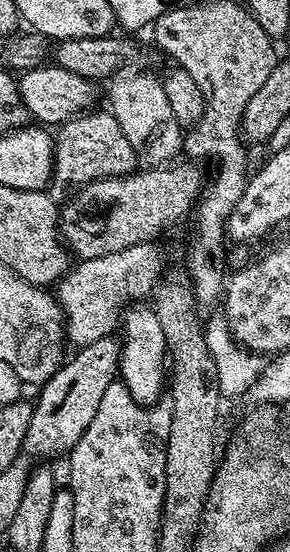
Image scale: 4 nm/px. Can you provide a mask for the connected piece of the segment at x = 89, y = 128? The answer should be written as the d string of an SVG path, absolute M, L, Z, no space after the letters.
M90 110L71 118L60 125L55 132L53 146L53 178L61 192L74 186L87 185L99 179L111 179L113 176L126 176L138 171L137 151L127 142L127 134L119 127L119 122L108 110Z

